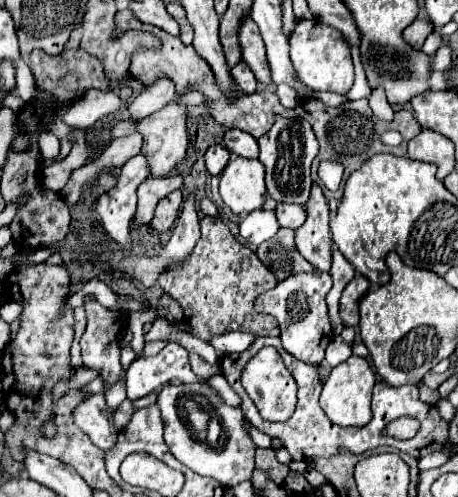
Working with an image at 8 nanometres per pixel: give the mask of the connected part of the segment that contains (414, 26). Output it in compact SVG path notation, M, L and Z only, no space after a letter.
M415 19L415 21L405 29L403 37L405 37L405 41L407 41L411 47L421 49L423 43L425 43L425 39L427 39L427 35L433 31L433 27L435 27L435 25L433 25L431 21Z

